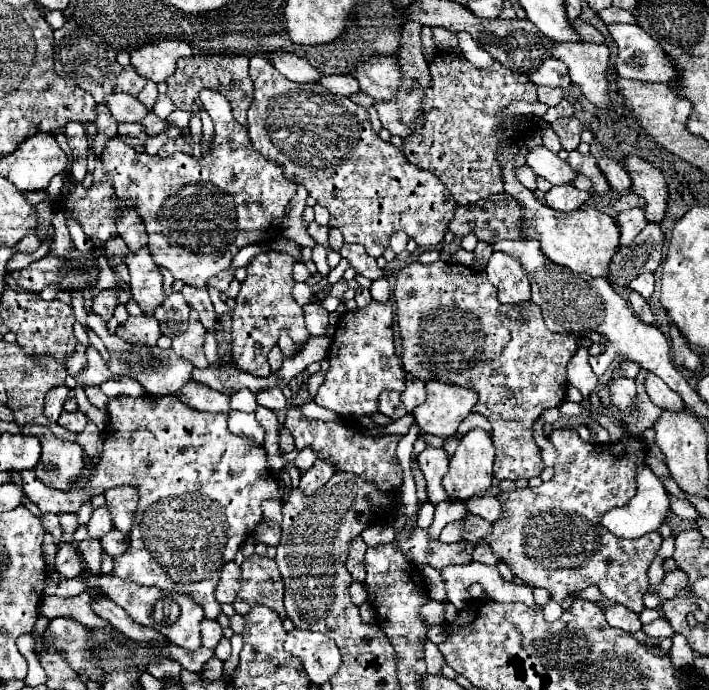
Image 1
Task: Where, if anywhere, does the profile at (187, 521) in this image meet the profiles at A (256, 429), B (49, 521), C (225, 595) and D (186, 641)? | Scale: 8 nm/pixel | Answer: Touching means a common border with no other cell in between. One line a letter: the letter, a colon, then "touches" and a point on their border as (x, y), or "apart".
A: touches (241, 435)
B: touches (50, 512)
C: touches (218, 580)
D: touches (162, 589)

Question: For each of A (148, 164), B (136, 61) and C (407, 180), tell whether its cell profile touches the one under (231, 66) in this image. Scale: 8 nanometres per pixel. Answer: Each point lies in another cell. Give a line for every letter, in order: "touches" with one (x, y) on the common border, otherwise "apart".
A: touches (227, 100)
B: touches (176, 64)
C: touches (252, 89)

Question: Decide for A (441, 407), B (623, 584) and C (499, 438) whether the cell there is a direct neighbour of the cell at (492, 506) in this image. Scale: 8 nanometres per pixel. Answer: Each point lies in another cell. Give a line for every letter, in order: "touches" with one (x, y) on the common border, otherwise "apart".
A: apart
B: touches (501, 506)
C: apart

